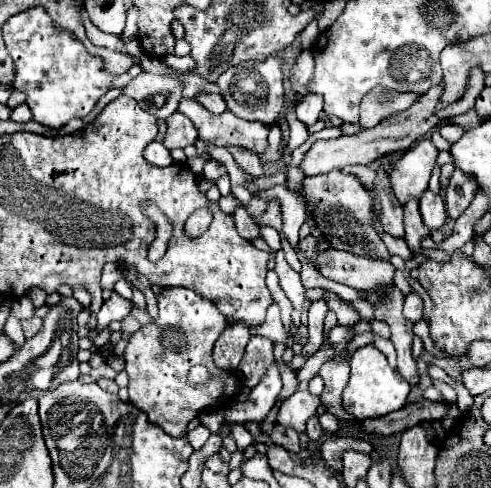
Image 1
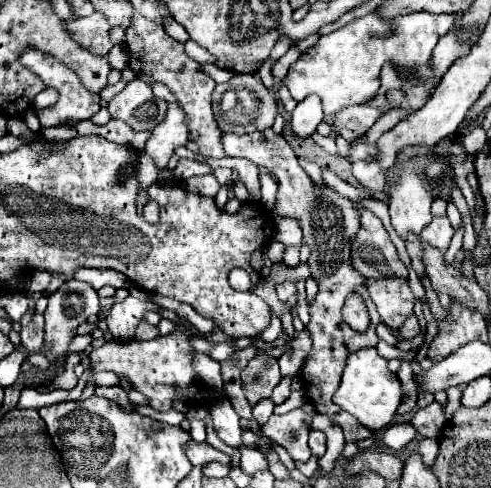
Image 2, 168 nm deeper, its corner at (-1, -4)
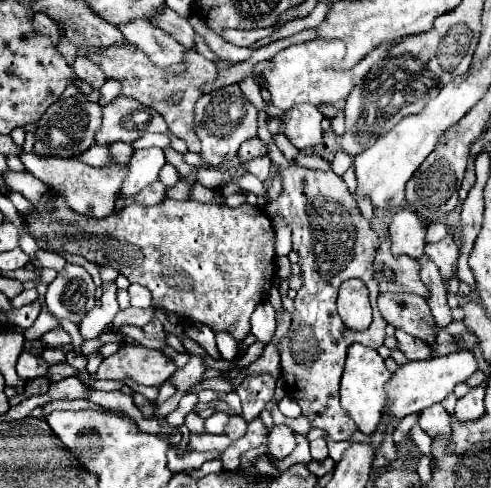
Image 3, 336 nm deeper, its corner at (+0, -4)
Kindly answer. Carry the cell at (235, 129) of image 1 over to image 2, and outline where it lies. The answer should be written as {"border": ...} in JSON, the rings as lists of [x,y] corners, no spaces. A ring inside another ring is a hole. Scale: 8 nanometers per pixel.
{"border":[[[273,129],[253,131],[253,133],[245,133],[245,135],[223,133],[221,141],[223,141],[225,155],[249,159],[255,165],[265,167],[277,179],[279,193],[277,193],[275,213],[277,215],[287,215],[287,217],[297,217],[301,221],[301,227],[303,227],[303,241],[311,247],[309,267],[311,267],[311,275],[319,283],[319,293],[313,299],[313,303],[309,305],[311,321],[309,321],[307,329],[309,329],[311,339],[313,339],[313,351],[307,355],[305,365],[301,369],[305,397],[315,405],[315,409],[319,413],[327,415],[333,423],[337,423],[343,429],[345,441],[367,439],[367,437],[371,437],[371,431],[363,429],[363,425],[359,425],[359,421],[355,421],[355,417],[351,417],[347,411],[343,411],[339,405],[335,405],[331,401],[335,389],[339,387],[341,373],[345,369],[347,357],[353,351],[359,351],[363,347],[375,347],[377,341],[379,341],[377,335],[375,335],[375,327],[381,323],[379,313],[375,311],[375,305],[367,295],[367,289],[363,285],[363,275],[357,273],[351,267],[351,239],[355,237],[355,233],[359,229],[359,213],[353,207],[353,203],[345,197],[343,197],[343,203],[339,203],[339,211],[337,211],[337,207],[321,207],[321,203],[325,199],[335,197],[335,191],[331,191],[329,187],[327,189],[315,189],[309,175],[299,165],[297,155],[289,147],[289,143],[281,135],[273,133]],[[351,293],[359,293],[363,297],[363,301],[369,309],[369,315],[371,315],[371,325],[363,333],[347,327],[347,323],[341,317],[343,303]]]}

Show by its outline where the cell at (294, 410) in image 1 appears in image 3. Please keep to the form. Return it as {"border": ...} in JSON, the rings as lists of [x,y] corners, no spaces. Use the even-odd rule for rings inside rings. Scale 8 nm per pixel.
{"border":[[[272,427],[272,439],[268,435],[268,453],[274,459],[288,457],[296,447],[296,437],[290,427]]]}

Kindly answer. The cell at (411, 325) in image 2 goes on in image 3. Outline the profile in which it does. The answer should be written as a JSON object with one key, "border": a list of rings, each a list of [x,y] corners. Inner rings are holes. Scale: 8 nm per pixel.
{"border":[[[396,331],[396,339],[398,339],[398,349],[408,357],[408,359],[414,359],[414,361],[420,361],[420,359],[430,359],[432,357],[432,349],[418,341],[416,337],[410,337],[408,333],[402,333],[402,331]]]}

